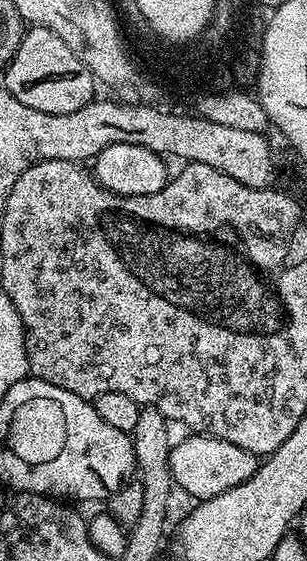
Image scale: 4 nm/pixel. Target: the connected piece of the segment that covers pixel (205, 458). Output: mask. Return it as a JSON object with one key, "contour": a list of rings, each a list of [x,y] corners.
{"contour":[[[199,433],[189,434],[170,453],[168,467],[172,470],[172,482],[188,495],[193,495],[193,500],[209,499],[234,485],[252,477],[259,468],[259,458],[228,441],[215,439],[212,435]]]}

